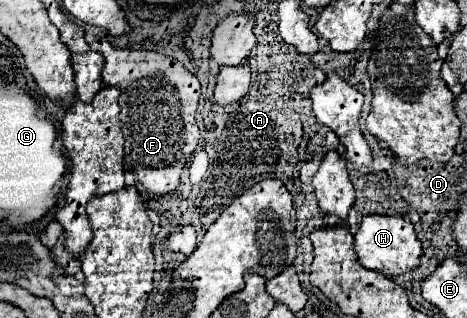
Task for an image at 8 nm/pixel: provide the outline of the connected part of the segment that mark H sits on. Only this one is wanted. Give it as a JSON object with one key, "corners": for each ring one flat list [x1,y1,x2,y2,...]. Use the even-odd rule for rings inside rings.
{"corners":[[367,215,367,217,363,217,363,223,355,235,355,253,359,257,359,263,365,269,377,271,385,277,395,277,395,275,403,275,403,273,419,267,423,247,415,235,415,229,413,229,409,217]]}

